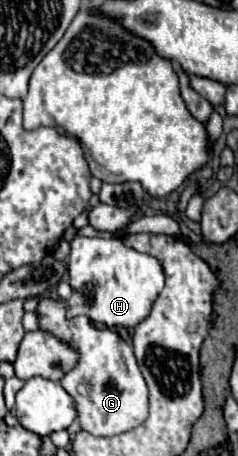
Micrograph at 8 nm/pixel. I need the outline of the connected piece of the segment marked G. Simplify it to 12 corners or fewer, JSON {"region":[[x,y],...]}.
{"region":[[41,298],[39,330],[79,354],[61,386],[81,428],[115,436],[147,418],[133,348]]}

